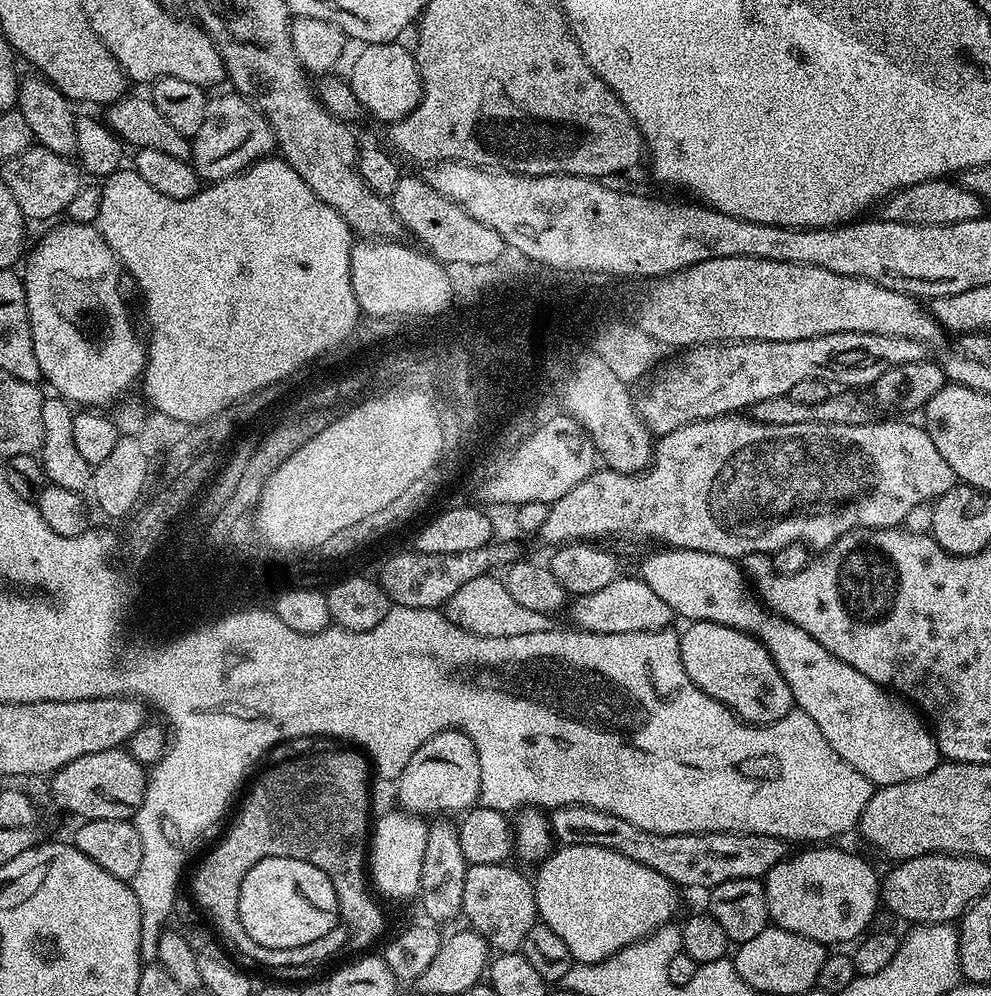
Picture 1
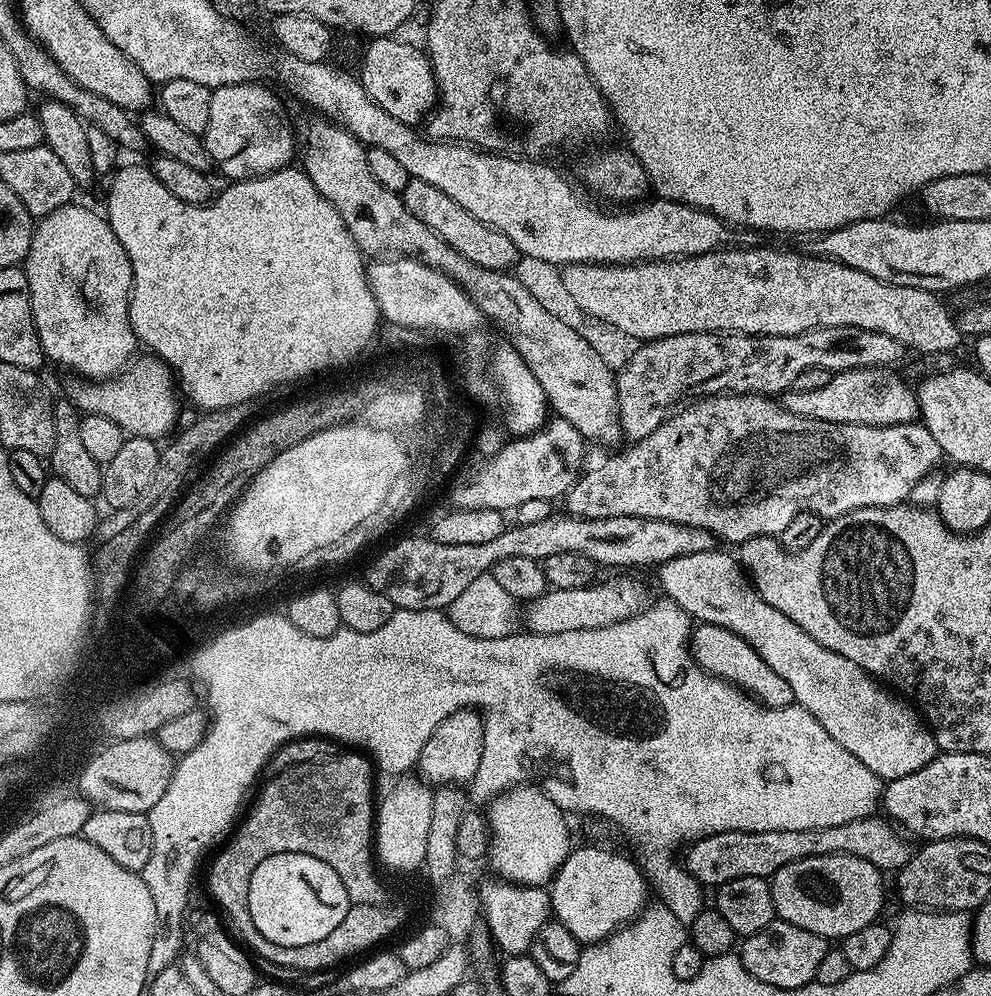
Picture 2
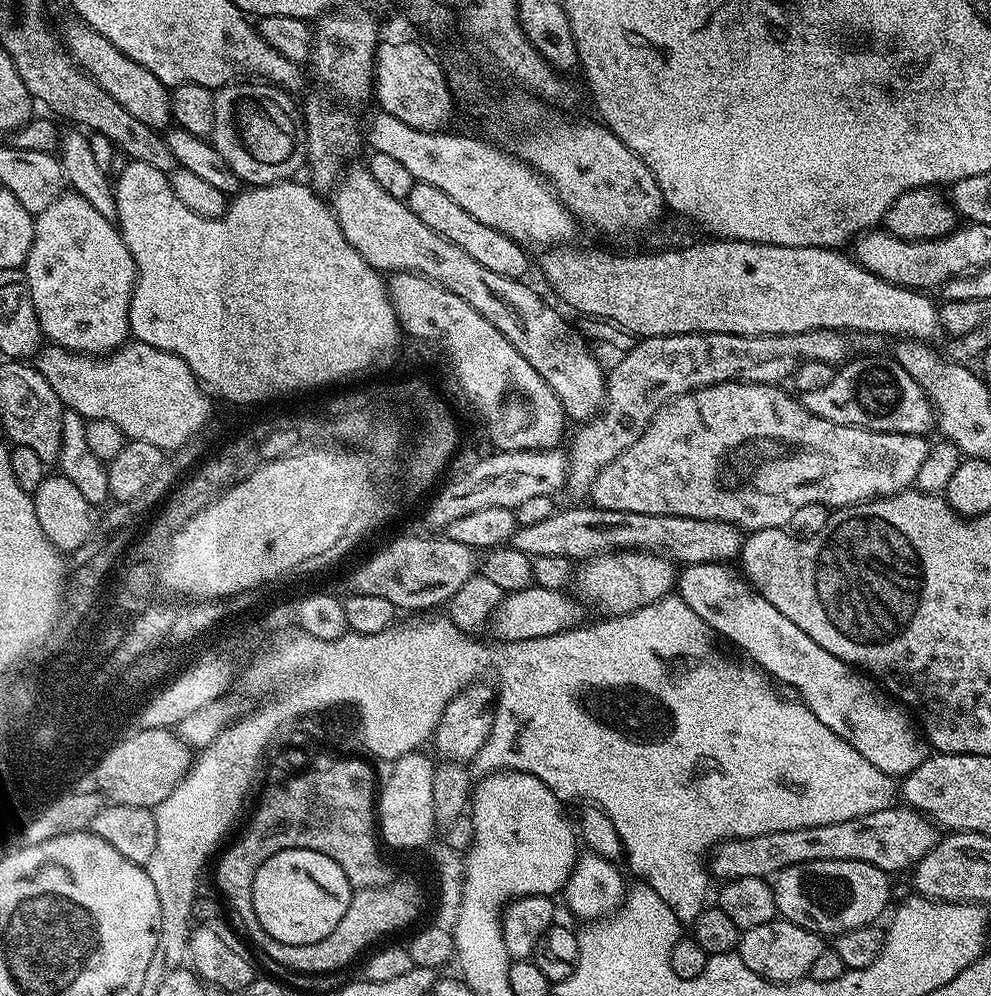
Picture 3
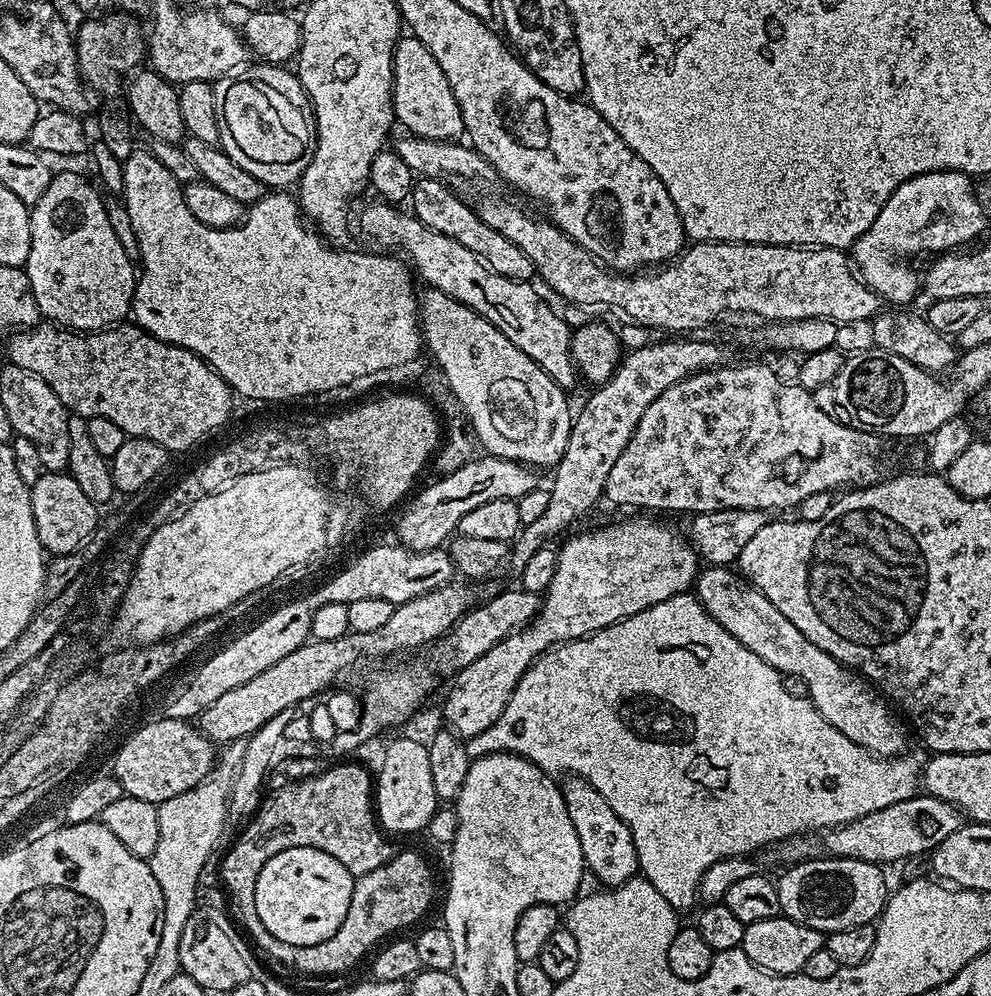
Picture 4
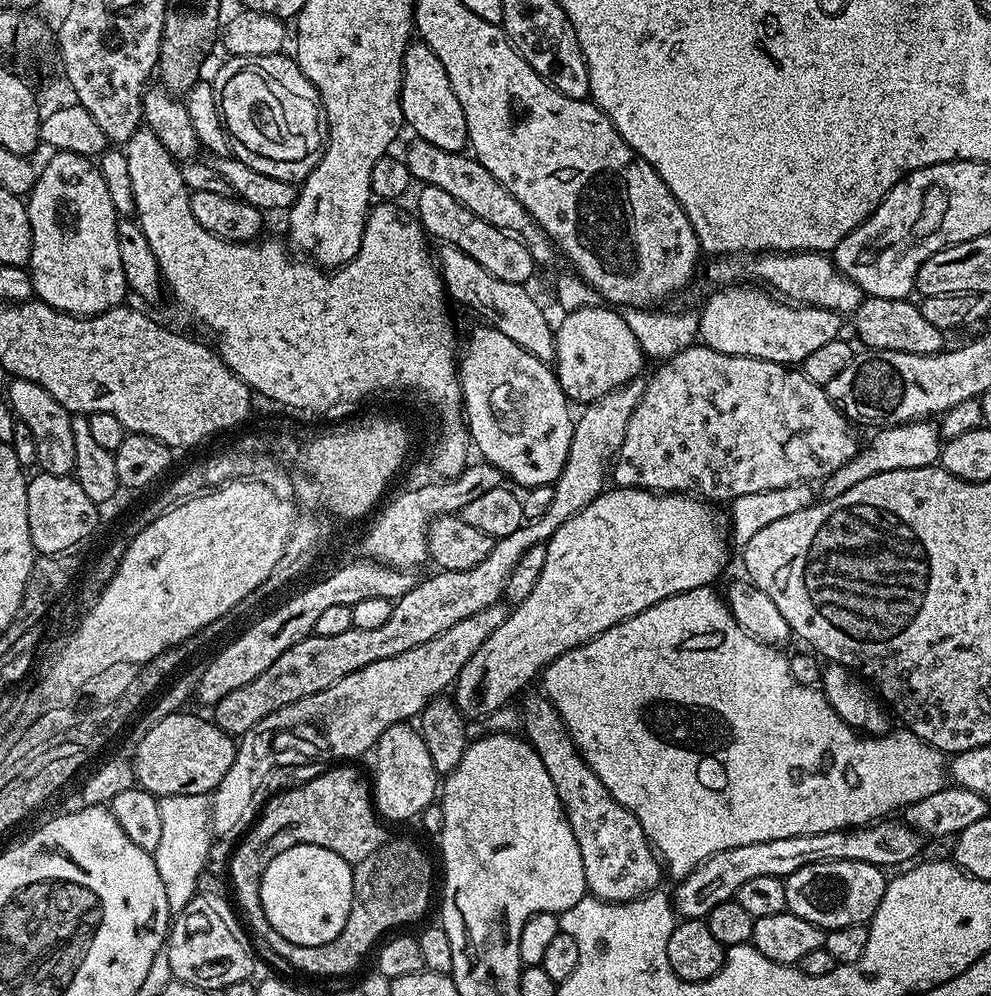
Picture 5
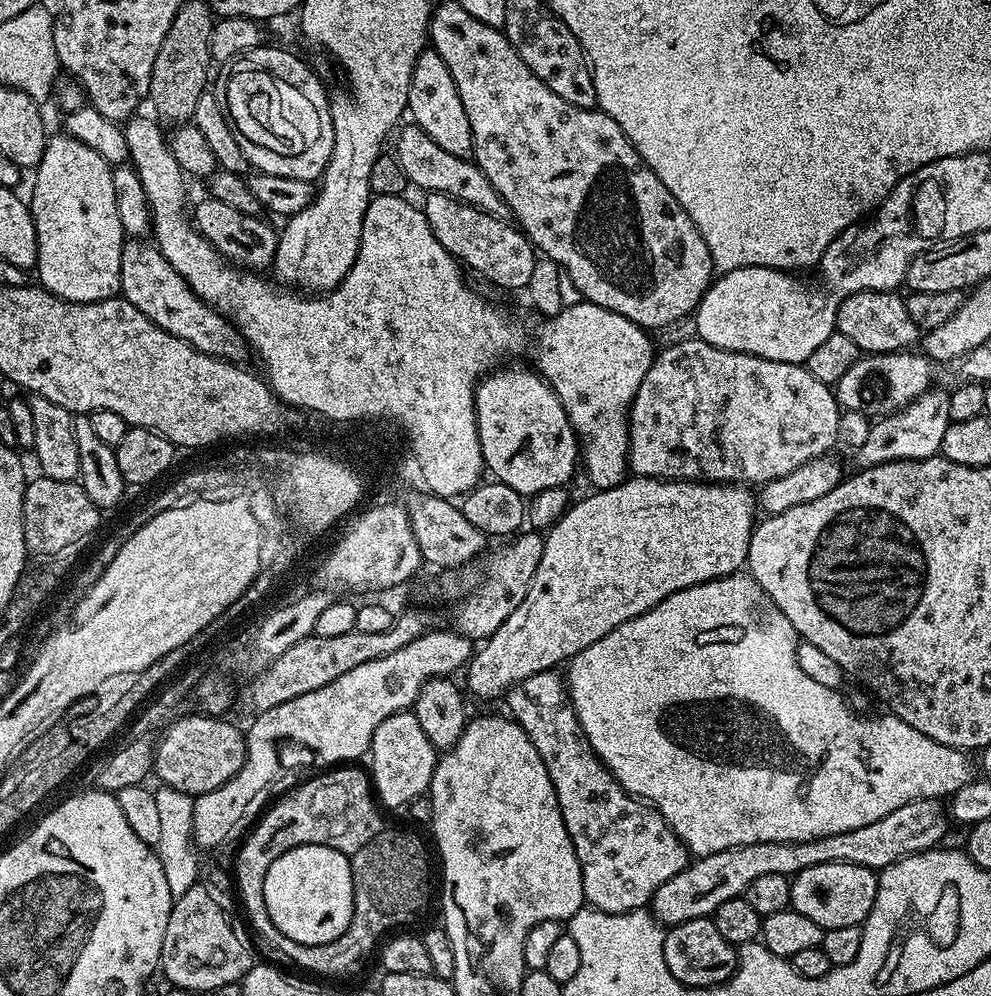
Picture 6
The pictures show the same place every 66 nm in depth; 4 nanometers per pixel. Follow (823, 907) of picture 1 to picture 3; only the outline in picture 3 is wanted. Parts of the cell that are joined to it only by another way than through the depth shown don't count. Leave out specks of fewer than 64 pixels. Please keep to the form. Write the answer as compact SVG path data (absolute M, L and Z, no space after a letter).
M807 860L789 868L783 868L774 877L774 898L777 913L783 919L794 922L811 932L839 934L858 926L876 924L888 904L889 873L878 866L861 860Z

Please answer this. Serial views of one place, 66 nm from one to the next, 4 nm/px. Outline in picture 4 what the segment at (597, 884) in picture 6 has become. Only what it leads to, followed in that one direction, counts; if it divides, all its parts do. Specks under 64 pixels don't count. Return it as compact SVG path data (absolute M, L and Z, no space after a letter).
M569 775L565 780L568 781L563 781L562 784L564 801L566 810L570 810L570 822L574 822L574 830L578 830L578 842L582 842L584 867L604 883L601 885L609 889L617 888L619 884L624 884L637 875L634 838L622 818L618 818L618 814L610 810L606 798L602 798L602 794L598 794L598 790L590 786L590 782L573 775Z

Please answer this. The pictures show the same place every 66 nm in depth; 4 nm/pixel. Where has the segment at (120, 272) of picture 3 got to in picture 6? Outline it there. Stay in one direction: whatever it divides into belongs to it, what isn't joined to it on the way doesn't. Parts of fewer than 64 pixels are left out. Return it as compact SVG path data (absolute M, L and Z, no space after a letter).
M67 134L59 135L49 135L40 164L34 169L36 181L32 184L30 199L38 234L38 258L34 275L40 279L37 280L39 287L63 300L79 304L110 300L120 291L120 263L126 239L122 218L118 218L118 202L114 198L113 165L108 164L106 158L98 154L98 150L90 150L86 142L78 142L78 138Z

